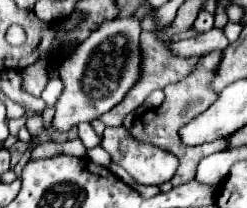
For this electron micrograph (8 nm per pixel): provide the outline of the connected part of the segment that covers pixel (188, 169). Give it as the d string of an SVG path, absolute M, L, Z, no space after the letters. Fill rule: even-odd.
M213 50L209 54L205 54L199 64L195 66L195 70L183 80L183 82L177 82L177 84L171 84L167 86L163 92L165 92L165 100L159 108L151 108L147 112L141 112L135 116L129 132L133 138L141 140L141 142L149 142L149 144L155 144L155 146L161 146L163 150L171 150L177 158L179 158L179 168L175 172L175 176L171 178L171 184L185 184L189 180L195 178L197 174L197 164L201 158L213 154L213 152L221 152L227 148L229 144L229 138L219 138L215 142L207 142L207 144L199 144L199 146L185 146L179 138L179 128L185 126L187 122L191 122L193 118L197 118L199 114L203 114L203 110L207 110L217 94L211 90L211 78L215 78L215 70L219 68L219 58L223 58L223 52L221 50Z

